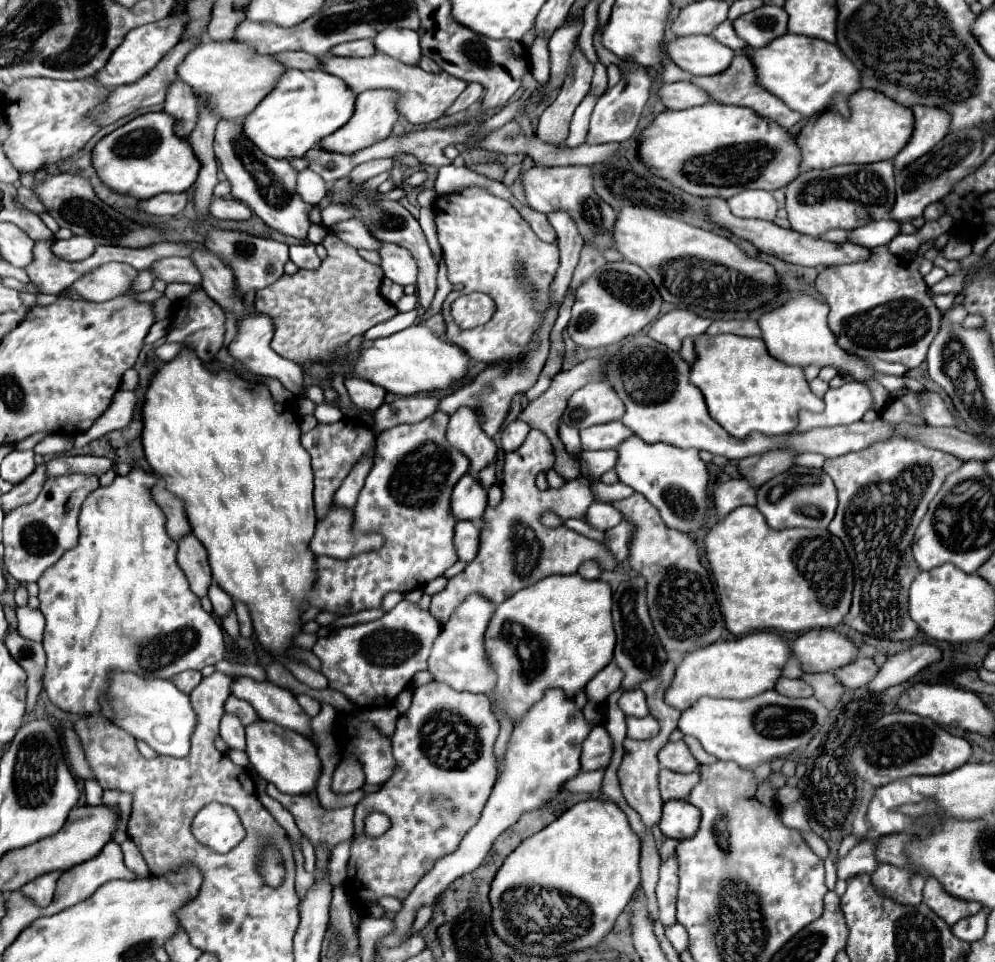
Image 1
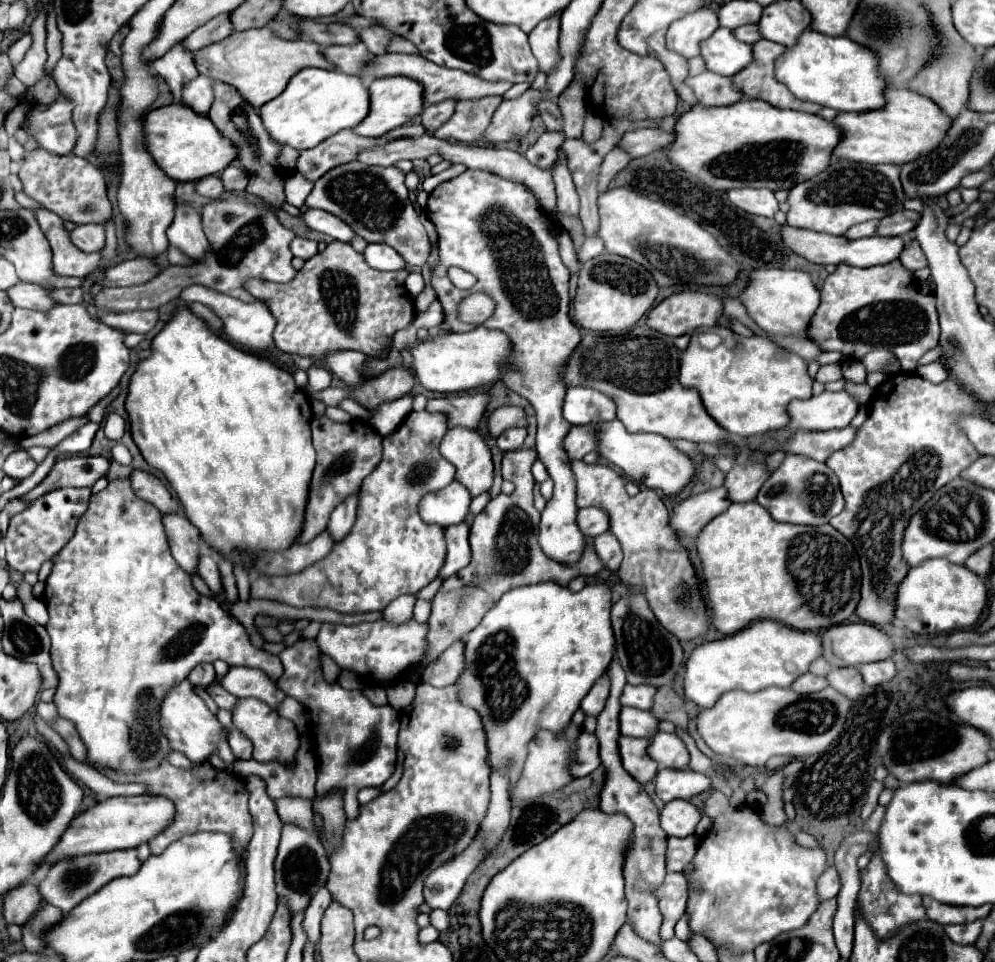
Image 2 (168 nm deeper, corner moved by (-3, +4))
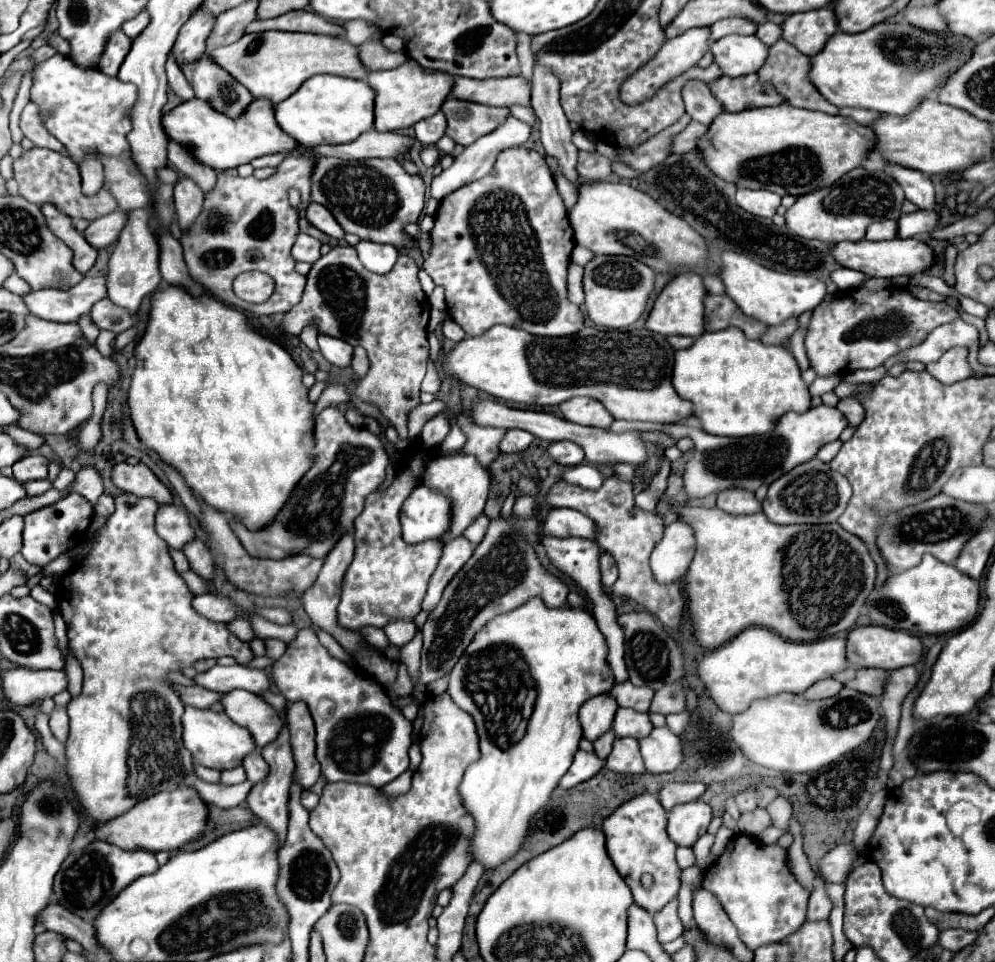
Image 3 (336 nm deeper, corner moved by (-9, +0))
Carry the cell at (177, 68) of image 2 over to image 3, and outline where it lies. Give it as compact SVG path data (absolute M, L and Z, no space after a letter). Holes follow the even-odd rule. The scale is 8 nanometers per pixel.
M198 6L190 16L190 20L180 28L176 44L172 48L176 62L178 64L196 62L206 50L206 38L210 36L212 28L214 16L210 16L210 12L204 6Z

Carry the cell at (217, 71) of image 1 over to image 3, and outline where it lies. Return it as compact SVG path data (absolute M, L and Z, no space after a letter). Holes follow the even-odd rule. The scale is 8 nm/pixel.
M260 32L244 34L238 42L210 50L214 62L244 84L254 98L266 98L278 104L292 96L308 78L316 74L334 74L346 78L366 80L368 70L358 62L358 48L346 38L330 38L326 34L310 32Z

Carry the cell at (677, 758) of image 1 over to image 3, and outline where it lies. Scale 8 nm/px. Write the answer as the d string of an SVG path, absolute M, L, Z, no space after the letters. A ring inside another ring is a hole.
M654 728L646 738L640 740L640 752L644 758L646 772L662 774L672 772L682 762L682 742L680 738L664 728Z

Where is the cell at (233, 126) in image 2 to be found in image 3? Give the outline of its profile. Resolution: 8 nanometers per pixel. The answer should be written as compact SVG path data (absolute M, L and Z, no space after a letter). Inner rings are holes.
M202 54L198 62L190 62L182 66L182 72L190 86L194 88L196 98L206 100L212 108L236 118L240 116L248 104L254 100L252 94L226 70L222 70L210 54Z

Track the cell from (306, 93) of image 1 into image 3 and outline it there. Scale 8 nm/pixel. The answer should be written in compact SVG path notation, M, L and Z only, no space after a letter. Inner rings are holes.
M312 76L290 98L276 104L274 112L278 126L286 134L296 138L298 144L304 148L316 144L344 144L358 138L358 134L364 134L366 130L374 128L374 90L364 80L352 80L342 76Z

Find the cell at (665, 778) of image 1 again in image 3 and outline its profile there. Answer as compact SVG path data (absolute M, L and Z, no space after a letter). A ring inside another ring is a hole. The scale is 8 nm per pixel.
M670 782L660 790L658 800L664 806L664 810L670 812L678 804L698 800L704 794L704 790L706 790L706 786L700 782Z

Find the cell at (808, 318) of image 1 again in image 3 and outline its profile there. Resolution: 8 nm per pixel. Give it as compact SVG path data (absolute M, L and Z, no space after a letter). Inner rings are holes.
M724 250L720 254L722 270L720 278L726 288L726 294L740 306L740 310L760 322L776 326L790 316L800 316L808 308L816 308L820 300L826 296L826 286L818 278L800 276L800 274L782 274L770 270L734 250Z

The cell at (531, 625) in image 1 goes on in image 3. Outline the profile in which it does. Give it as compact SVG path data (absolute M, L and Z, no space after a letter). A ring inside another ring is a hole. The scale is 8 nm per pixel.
M532 598L486 622L450 670L446 692L474 718L480 736L480 758L466 768L458 792L462 806L476 822L476 832L470 838L472 862L480 862L484 870L498 868L522 848L530 818L540 806L546 806L552 790L570 768L582 738L578 722L580 706L614 686L614 674L606 654L606 640L592 614L568 606L548 608L540 598Z

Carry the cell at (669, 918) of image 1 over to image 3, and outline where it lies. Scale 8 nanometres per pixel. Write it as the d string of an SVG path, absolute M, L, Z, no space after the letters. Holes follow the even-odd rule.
M676 898L670 904L666 904L658 914L654 914L654 924L656 924L660 944L672 942L682 934L684 926L678 918L678 900Z

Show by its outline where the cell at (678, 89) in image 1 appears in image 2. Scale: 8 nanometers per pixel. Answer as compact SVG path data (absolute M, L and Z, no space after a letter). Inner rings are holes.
M714 72L688 76L688 86L696 94L696 100L704 106L728 106L742 98L742 94L730 84L730 78Z

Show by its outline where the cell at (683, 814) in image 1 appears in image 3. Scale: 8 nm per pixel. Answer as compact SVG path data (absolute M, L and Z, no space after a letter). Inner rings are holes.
M700 800L678 804L668 812L668 836L678 846L694 846L694 842L706 834L712 820L712 808Z

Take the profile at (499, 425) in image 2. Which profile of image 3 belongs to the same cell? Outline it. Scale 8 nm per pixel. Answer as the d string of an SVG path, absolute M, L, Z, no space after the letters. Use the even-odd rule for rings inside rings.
M458 414L458 426L466 434L466 446L462 450L456 450L454 454L468 454L482 462L482 466L490 466L490 462L498 454L498 442L506 434L502 428L488 428L488 426L476 426L466 418L466 414Z

